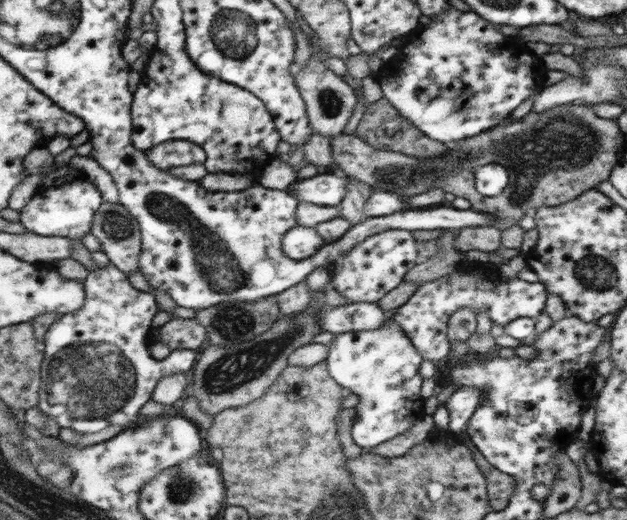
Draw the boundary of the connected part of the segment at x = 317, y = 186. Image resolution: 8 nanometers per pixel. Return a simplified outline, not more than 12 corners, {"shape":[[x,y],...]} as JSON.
{"shape":[[333,172],[297,179],[290,192],[298,201],[337,207],[346,180]]}

